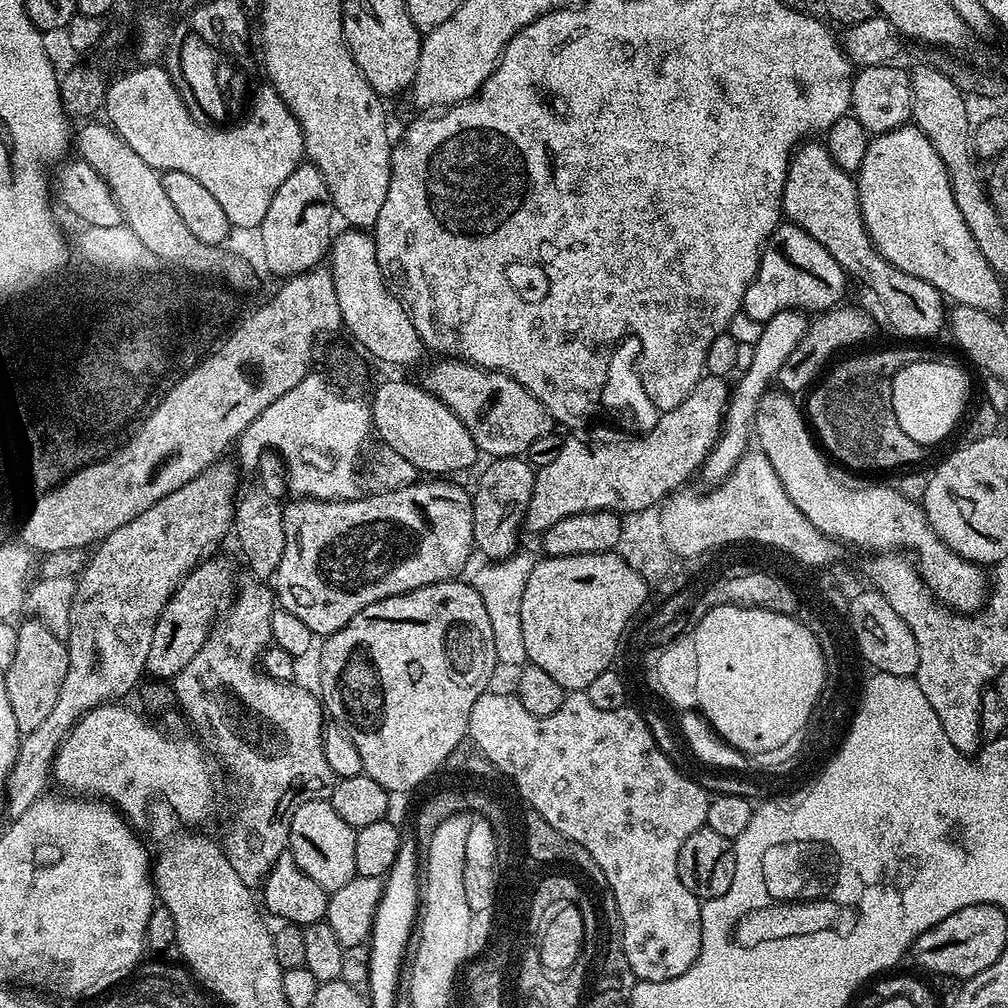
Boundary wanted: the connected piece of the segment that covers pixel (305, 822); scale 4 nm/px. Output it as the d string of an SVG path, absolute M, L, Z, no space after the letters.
M331 799L302 802L298 810L294 810L294 818L290 822L287 851L291 852L294 862L302 866L309 878L314 878L318 886L332 893L341 886L346 886L356 874L354 866L354 838L356 829L347 824L334 810Z

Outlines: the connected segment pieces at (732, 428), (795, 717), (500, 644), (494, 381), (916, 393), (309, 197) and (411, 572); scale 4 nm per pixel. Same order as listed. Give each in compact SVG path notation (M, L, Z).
M789 310L774 314L774 318L763 321L763 325L762 338L751 349L752 357L748 360L748 369L744 373L742 373L743 371L739 373L740 381L737 382L736 388L734 384L731 389L728 408L724 411L724 427L721 436L717 438L716 445L712 447L702 465L702 476L712 480L711 482L725 480L734 470L736 463L743 458L745 452L749 451L750 441L754 436L758 402L764 397L765 392L769 391L778 370L782 370L782 362L786 362L786 358L790 358L790 350L794 350L794 346L798 346L798 342L802 342L809 321L799 311Z
M723 604L717 608L712 608L705 616L699 617L695 622L697 624L692 632L690 645L690 651L698 654L699 663L698 694L695 699L698 702L702 702L702 707L708 711L709 716L712 716L713 720L716 720L716 728L720 728L720 732L724 732L724 736L728 736L728 740L732 740L732 744L774 744L776 736L789 736L792 740L794 738L792 728L799 730L802 727L800 717L808 713L810 698L816 696L818 656L821 652L814 634L794 617L788 617L778 612L767 612L761 608L739 608L733 604Z
M520 550L509 556L507 560L485 563L486 566L478 569L473 578L470 578L470 583L478 590L492 622L496 638L496 659L504 664L522 666L527 663L526 644L523 641L521 624L521 604L523 591L526 590L535 561L534 556L531 557Z
M440 358L422 380L423 387L435 394L439 400L470 430L477 449L488 458L501 456L523 457L530 442L553 431L554 421L546 406L530 394L512 376L505 372L494 372L490 368L478 368L475 364L459 358Z
M922 358L898 370L892 383L892 401L898 426L902 426L914 442L931 446L946 439L955 430L968 404L968 376L948 360Z
M311 162L299 167L282 182L274 201L266 210L266 217L260 223L260 248L264 251L264 264L279 278L301 276L310 272L329 255L332 240L334 209L328 186L321 178L321 172Z
M428 478L423 482L407 484L405 488L394 488L381 491L381 496L367 496L361 494L354 500L318 500L318 499L293 499L285 507L285 553L282 554L281 564L274 575L274 592L278 597L279 607L290 610L290 614L295 614L297 618L302 618L306 626L310 626L313 634L320 638L333 636L346 622L350 622L366 606L370 606L379 600L385 600L391 596L397 596L403 592L409 592L422 586L437 584L443 580L451 580L461 575L464 563L468 560L468 555L474 552L472 542L472 497L469 489L459 488L456 484L447 484L449 481L444 478Z

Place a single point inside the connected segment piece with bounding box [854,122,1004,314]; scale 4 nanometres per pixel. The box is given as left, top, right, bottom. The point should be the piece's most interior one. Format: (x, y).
(906, 201)

